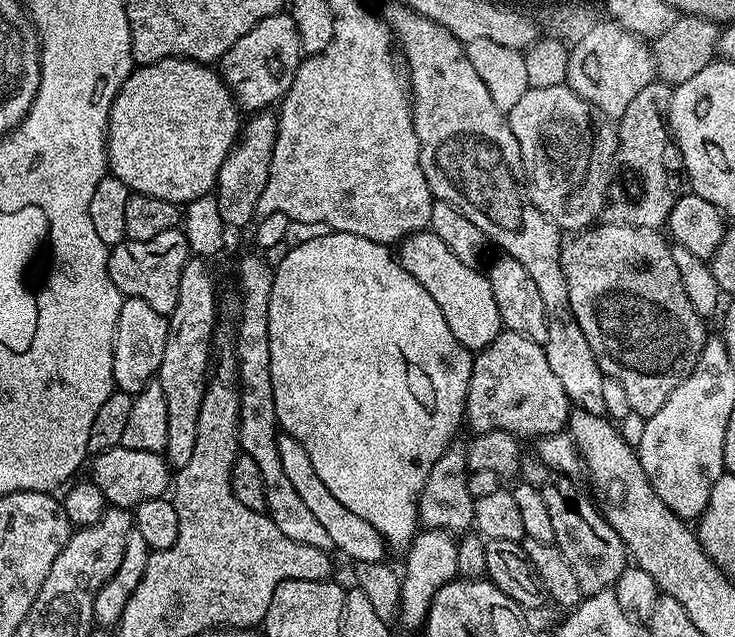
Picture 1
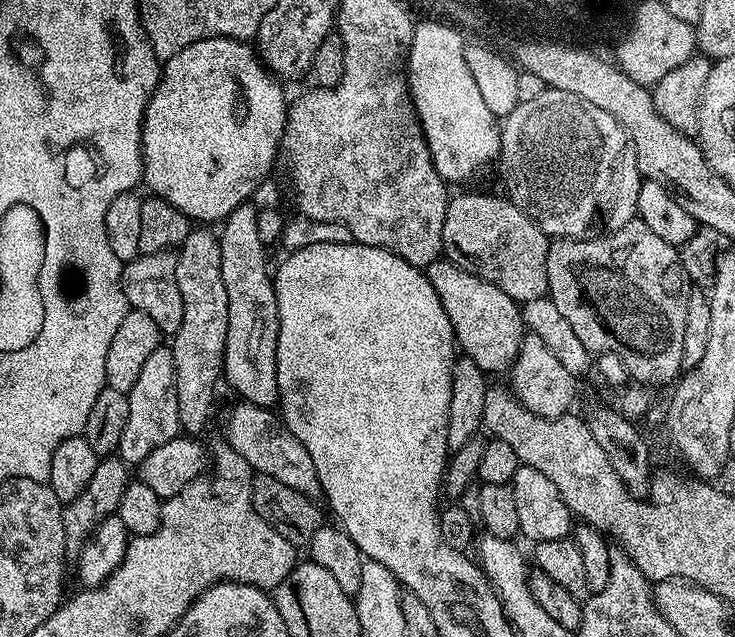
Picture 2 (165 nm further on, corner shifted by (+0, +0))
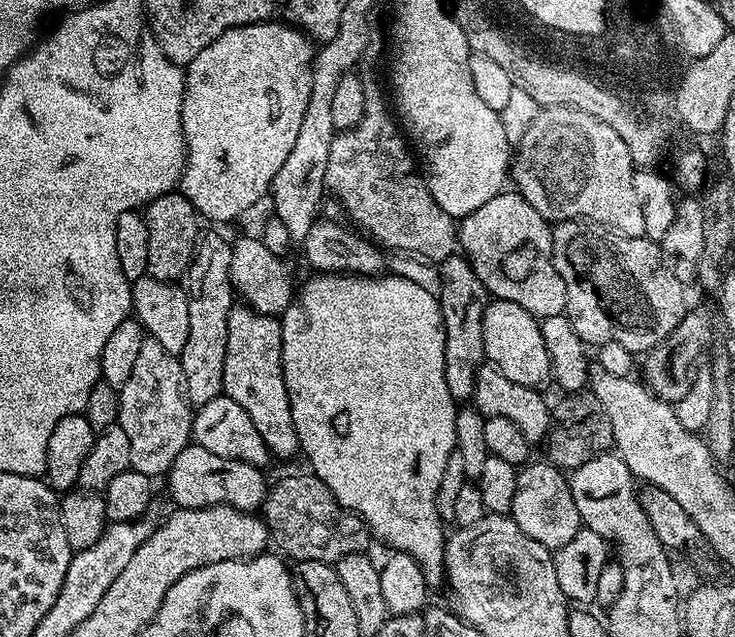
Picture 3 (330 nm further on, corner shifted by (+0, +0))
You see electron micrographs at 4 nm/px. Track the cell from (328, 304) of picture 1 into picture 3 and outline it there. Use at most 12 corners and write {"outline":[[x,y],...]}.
{"outline":[[312,274],[284,309],[300,452],[446,576],[435,291]]}

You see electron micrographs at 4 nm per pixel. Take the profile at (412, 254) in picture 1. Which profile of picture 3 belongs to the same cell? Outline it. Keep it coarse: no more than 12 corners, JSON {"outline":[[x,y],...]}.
{"outline":[[489,299],[482,318],[487,363],[539,389],[552,376],[540,320]]}

